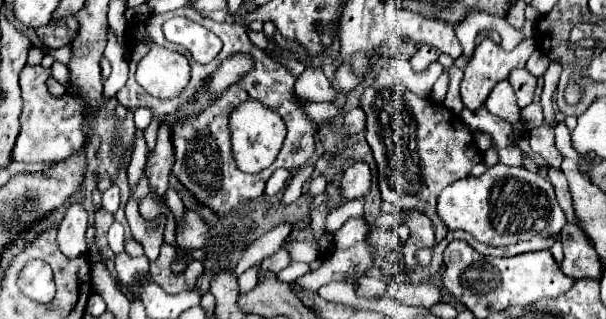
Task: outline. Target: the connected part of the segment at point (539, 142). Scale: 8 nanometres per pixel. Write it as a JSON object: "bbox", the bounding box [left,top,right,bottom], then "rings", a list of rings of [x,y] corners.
{"bbox":[529,124,563,166],"rings":[[[541,124],[539,128],[535,128],[533,132],[529,132],[529,144],[531,150],[535,154],[541,154],[549,164],[553,166],[561,166],[563,156],[557,152],[555,148],[555,140],[553,140],[553,130],[547,124]]]}

